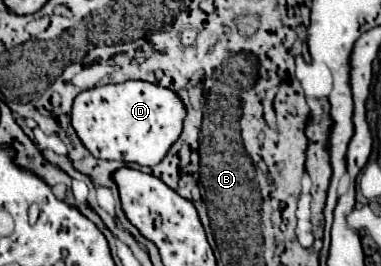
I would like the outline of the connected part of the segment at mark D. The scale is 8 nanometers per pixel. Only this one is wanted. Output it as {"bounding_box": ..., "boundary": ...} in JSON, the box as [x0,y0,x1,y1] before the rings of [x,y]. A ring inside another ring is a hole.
{"bounding_box":[71,79,187,167],"boundary":[[[131,79],[125,83],[101,85],[79,93],[73,103],[71,125],[75,127],[81,143],[97,159],[115,159],[153,167],[161,163],[171,145],[179,139],[185,115],[187,109],[177,91],[157,83]],[[155,139],[169,139],[169,143],[159,143],[159,159],[155,159]]]}

